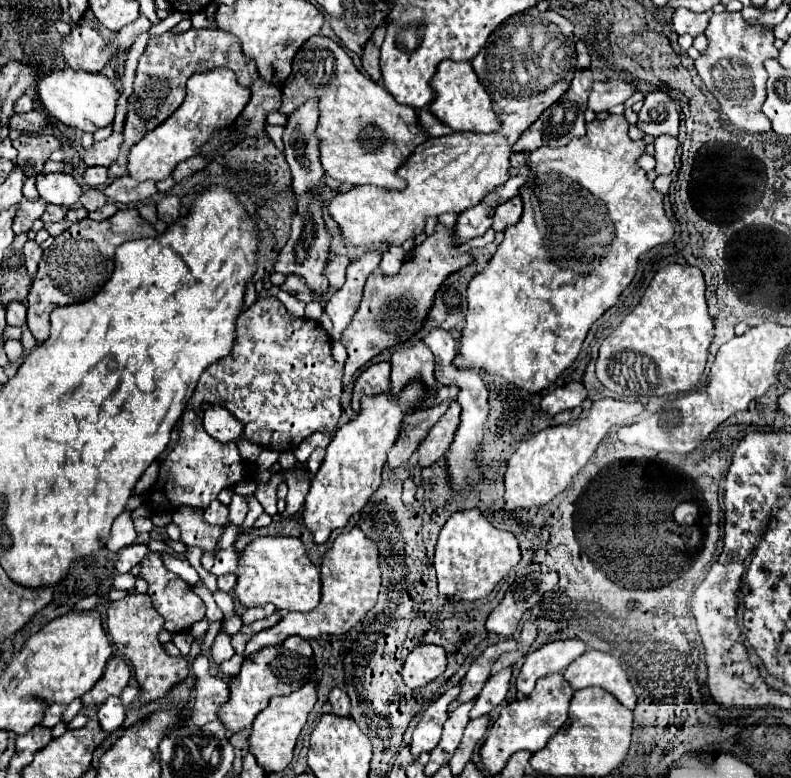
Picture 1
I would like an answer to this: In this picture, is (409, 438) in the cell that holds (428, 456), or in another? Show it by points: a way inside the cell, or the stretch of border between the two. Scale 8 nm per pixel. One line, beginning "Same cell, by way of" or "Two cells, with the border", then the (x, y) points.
Two cells, with the border (415, 456), (419, 444), (427, 437), (429, 430), (435, 426), (449, 409), (450, 401)

